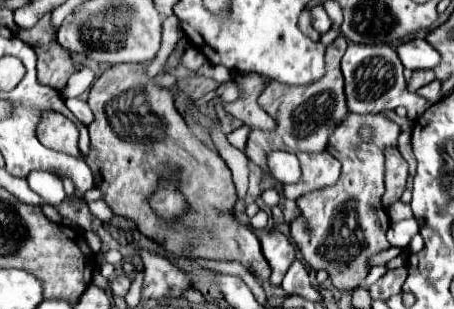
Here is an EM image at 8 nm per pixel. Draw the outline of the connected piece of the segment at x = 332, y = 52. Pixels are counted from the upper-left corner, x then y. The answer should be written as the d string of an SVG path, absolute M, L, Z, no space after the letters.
M339 35L325 51L325 75L309 85L287 85L287 83L271 81L265 87L257 103L263 111L267 111L277 121L277 129L275 131L251 129L245 151L253 163L263 167L263 155L275 149L287 151L287 153L299 153L299 151L321 153L325 149L333 129L349 113L345 103L345 93L343 93L343 75L339 69L339 61L345 49L347 49L347 39Z

